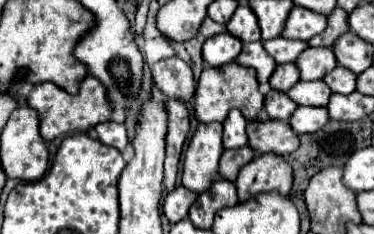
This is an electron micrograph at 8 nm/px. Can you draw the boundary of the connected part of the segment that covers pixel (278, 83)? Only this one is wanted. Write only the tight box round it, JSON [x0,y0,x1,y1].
[270,63,300,91]

